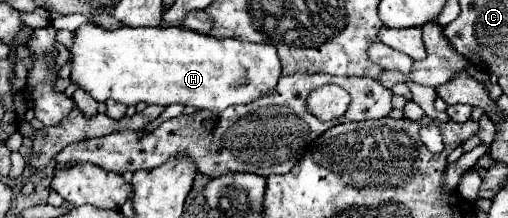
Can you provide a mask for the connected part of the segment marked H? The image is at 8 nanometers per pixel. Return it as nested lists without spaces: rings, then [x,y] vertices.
[[[82,24],[72,34],[74,34],[74,42],[68,48],[68,52],[70,52],[70,82],[76,84],[78,88],[82,88],[84,92],[88,92],[96,102],[106,102],[108,98],[114,98],[116,102],[122,102],[126,106],[136,106],[138,102],[160,104],[160,106],[184,104],[184,106],[194,106],[198,110],[206,108],[206,110],[212,110],[214,114],[220,114],[222,110],[226,110],[232,104],[248,104],[248,102],[260,98],[262,94],[272,90],[280,78],[280,60],[278,60],[276,48],[272,44],[252,44],[252,42],[240,42],[240,40],[232,40],[232,38],[218,40],[214,36],[198,34],[198,32],[192,32],[188,28],[130,28],[130,26],[120,26],[118,30],[102,30],[96,24]]]

